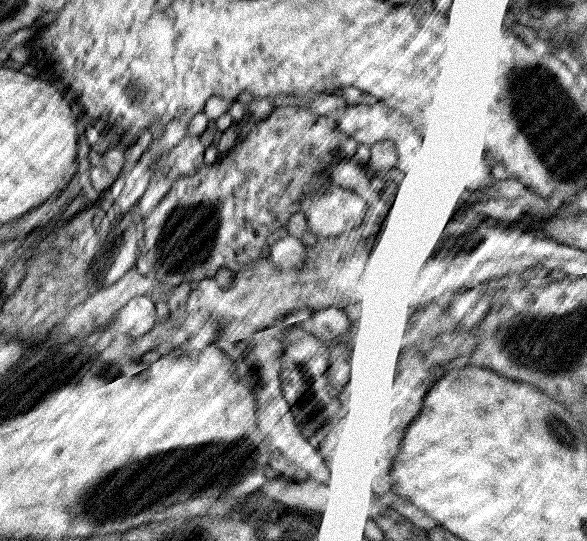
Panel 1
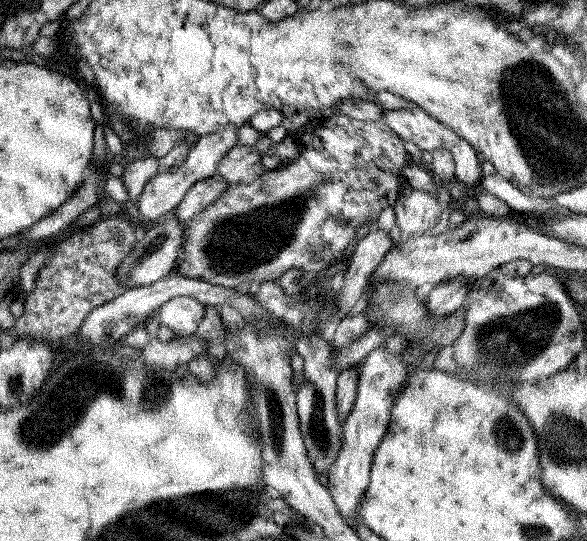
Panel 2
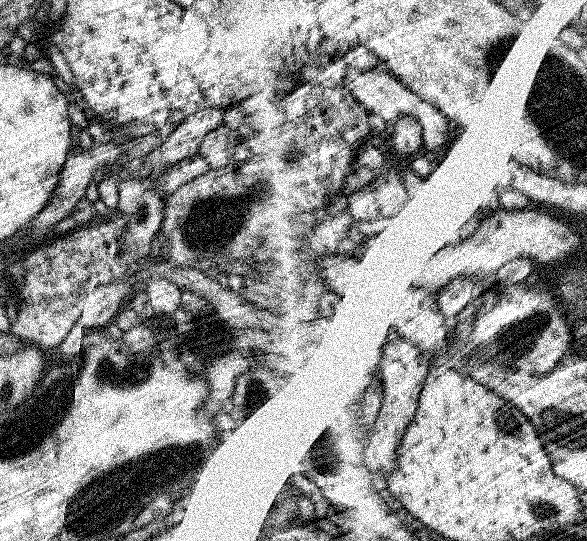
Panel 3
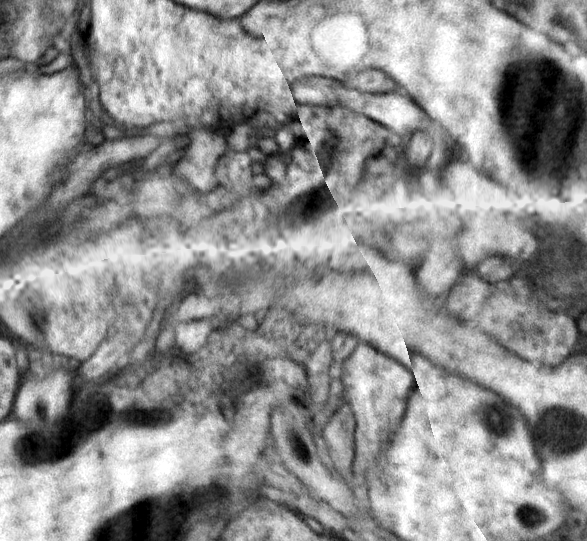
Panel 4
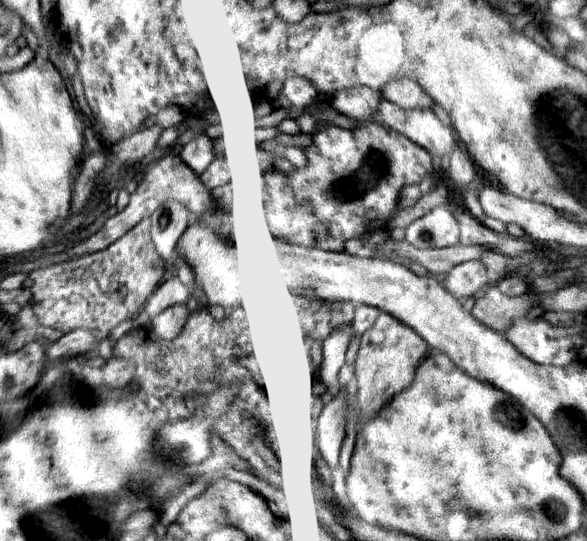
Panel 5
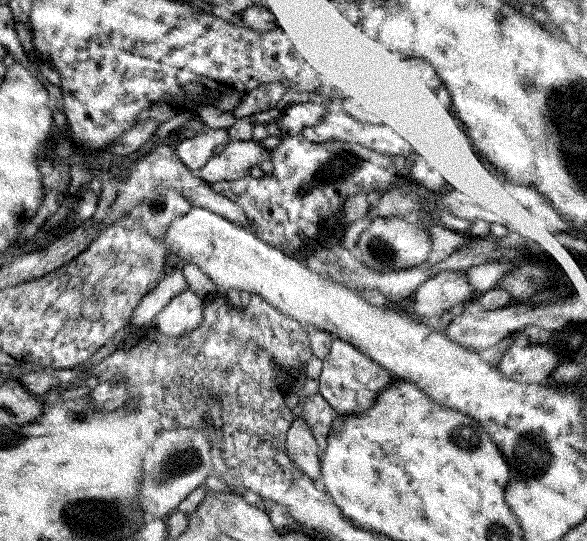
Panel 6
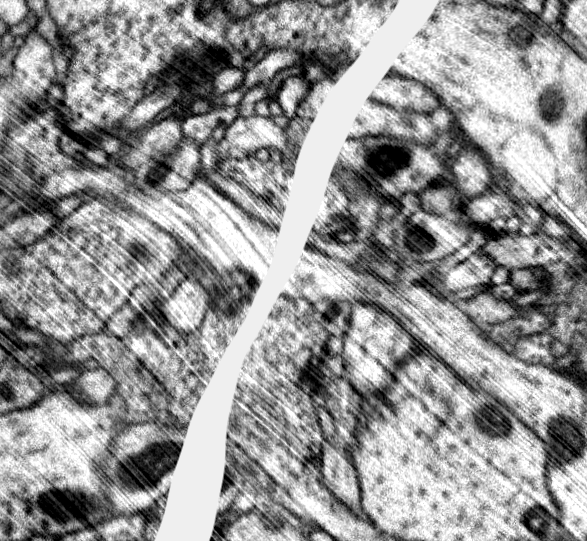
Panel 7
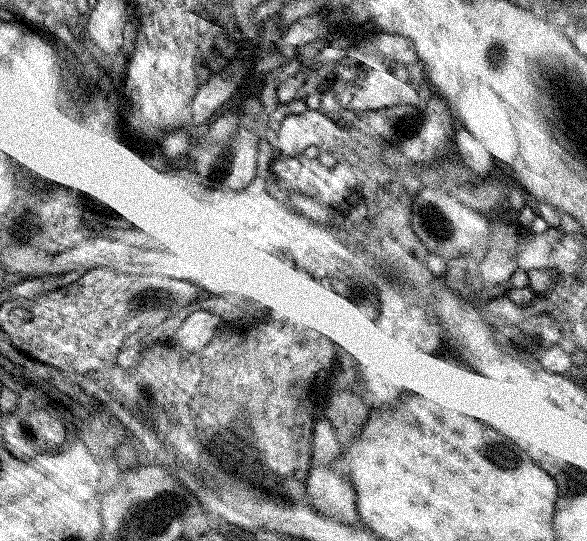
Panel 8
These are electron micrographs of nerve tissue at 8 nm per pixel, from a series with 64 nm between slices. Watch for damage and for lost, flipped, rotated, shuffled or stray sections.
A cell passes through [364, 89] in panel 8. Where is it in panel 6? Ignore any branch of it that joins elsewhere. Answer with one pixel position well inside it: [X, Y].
[339, 127]

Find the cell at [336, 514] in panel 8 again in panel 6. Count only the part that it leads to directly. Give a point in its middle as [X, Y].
[305, 455]

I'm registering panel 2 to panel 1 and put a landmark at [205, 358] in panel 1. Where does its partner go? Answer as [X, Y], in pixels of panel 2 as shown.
[229, 379]

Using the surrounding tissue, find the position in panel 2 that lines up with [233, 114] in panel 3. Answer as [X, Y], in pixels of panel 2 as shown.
[248, 128]

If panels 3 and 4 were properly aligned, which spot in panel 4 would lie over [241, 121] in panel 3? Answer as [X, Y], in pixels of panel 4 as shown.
[247, 145]

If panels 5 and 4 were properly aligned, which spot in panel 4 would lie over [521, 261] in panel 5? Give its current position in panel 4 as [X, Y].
[496, 241]

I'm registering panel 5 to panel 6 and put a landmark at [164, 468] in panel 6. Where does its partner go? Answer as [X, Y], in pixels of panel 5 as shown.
[144, 460]

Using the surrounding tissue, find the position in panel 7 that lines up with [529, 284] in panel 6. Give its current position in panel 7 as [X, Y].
[542, 279]

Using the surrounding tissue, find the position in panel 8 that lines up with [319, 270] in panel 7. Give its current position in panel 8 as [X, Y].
[341, 249]

